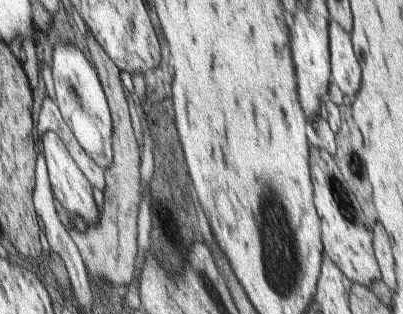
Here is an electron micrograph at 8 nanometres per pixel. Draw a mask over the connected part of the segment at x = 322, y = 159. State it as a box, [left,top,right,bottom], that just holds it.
[310,147,381,288]

